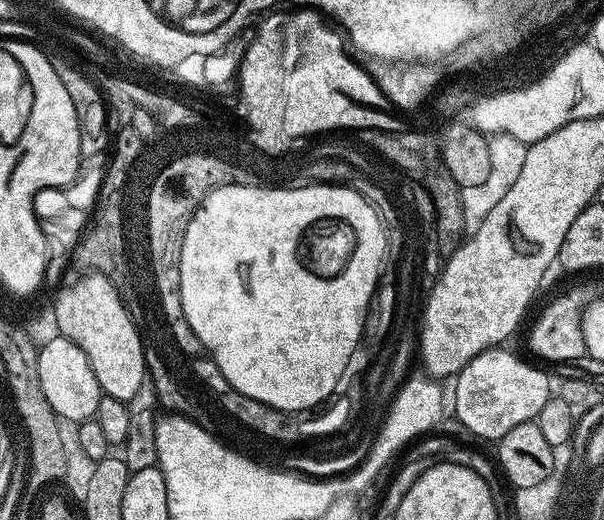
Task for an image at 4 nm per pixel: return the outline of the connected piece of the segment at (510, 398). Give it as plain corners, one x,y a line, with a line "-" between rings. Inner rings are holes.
493,348
484,350
474,360
470,360
455,375
456,382
456,418
476,438
492,438
498,440
510,432
510,428
518,428
518,424
535,420
549,400
548,378
536,366
523,362
516,354
504,350
508,348

